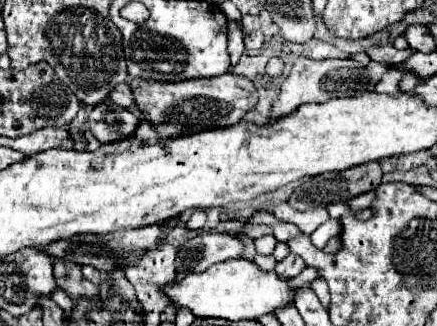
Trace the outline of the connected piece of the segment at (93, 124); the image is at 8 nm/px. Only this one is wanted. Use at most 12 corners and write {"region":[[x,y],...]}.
{"region":[[102,101],[88,125],[100,143],[132,137],[140,119]]}

